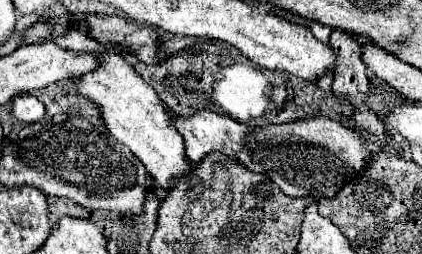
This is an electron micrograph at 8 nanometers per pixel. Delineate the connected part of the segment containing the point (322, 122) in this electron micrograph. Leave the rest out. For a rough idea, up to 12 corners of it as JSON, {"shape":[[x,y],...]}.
{"shape":[[171,115],[195,165],[221,151],[291,197],[333,197],[381,151],[303,117]]}

